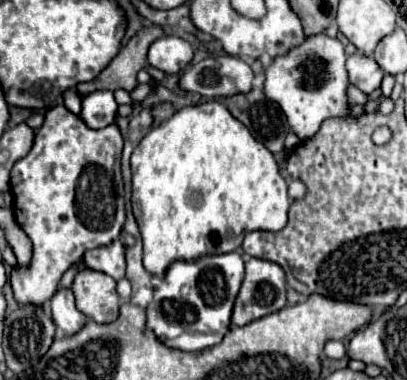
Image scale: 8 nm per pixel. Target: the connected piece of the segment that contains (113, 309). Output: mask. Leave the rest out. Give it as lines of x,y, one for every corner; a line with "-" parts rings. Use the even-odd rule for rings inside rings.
79,270
71,290
77,300
77,308
97,324
113,322
119,316
121,298
115,290
115,280
97,270

